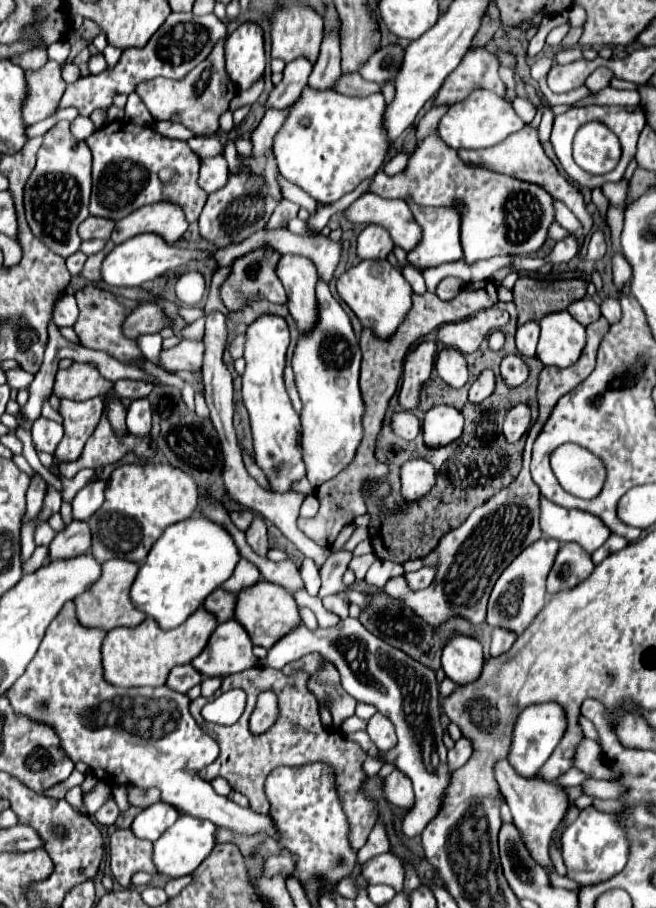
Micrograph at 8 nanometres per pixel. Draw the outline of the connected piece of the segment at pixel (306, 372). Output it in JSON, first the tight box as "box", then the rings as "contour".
{"box":[292,280,364,488],"contour":[[[318,280],[316,284],[318,294],[318,326],[314,334],[300,336],[292,368],[296,376],[296,386],[304,404],[300,414],[302,418],[302,452],[304,462],[308,466],[308,482],[312,488],[318,488],[326,480],[334,478],[342,468],[346,468],[362,442],[362,416],[364,416],[364,400],[358,386],[358,372],[360,372],[360,346],[352,332],[350,318],[342,310],[342,306],[332,298],[328,284]]]}

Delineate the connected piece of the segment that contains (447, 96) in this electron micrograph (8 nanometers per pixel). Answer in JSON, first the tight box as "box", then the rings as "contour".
{"box":[432,46,506,106],"contour":[[[486,46],[472,48],[458,66],[458,70],[454,70],[450,78],[446,78],[432,106],[450,106],[462,102],[474,90],[490,90],[506,100],[506,86],[498,76],[498,66],[500,64],[496,56]]]}

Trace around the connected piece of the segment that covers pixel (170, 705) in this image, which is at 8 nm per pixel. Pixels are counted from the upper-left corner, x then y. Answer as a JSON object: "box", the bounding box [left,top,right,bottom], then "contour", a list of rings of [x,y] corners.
{"box":[6,604,280,840],"contour":[[[66,604],[62,608],[62,614],[54,618],[54,622],[48,626],[46,636],[28,664],[26,672],[14,682],[14,686],[6,692],[10,698],[10,704],[18,714],[26,714],[34,720],[48,722],[58,730],[60,742],[68,758],[78,764],[84,762],[90,766],[90,770],[96,774],[98,780],[118,786],[118,784],[134,784],[138,788],[152,788],[158,786],[164,794],[164,802],[174,804],[176,808],[184,810],[190,816],[210,820],[212,824],[226,828],[234,834],[254,836],[258,832],[264,832],[268,838],[280,840],[280,832],[272,820],[270,814],[258,814],[252,808],[242,808],[234,804],[230,798],[220,796],[214,792],[210,782],[202,780],[198,776],[198,770],[212,764],[218,758],[218,744],[214,738],[204,734],[200,726],[194,722],[192,714],[188,712],[190,698],[186,694],[180,694],[168,686],[158,688],[118,688],[104,678],[102,670],[102,642],[106,638],[106,630],[102,628],[88,628],[82,626],[76,618],[74,604]]]}

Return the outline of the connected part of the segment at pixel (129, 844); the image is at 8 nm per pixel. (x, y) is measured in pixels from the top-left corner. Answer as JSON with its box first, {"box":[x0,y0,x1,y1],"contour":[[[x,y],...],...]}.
{"box":[110,828,160,888],"contour":[[[132,828],[116,830],[110,836],[110,870],[122,888],[132,886],[136,872],[160,874],[152,860],[152,842],[134,836]]]}

